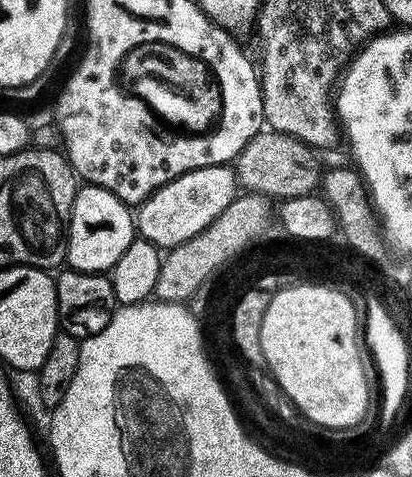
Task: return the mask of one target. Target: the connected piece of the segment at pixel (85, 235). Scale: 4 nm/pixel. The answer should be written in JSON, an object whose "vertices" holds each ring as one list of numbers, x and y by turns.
{"vertices":[[79,185,72,204,66,243,66,262,69,269,83,270,89,274,109,272,113,270,116,260,124,256,128,244,132,244,135,237,136,218,131,207,102,186]]}

